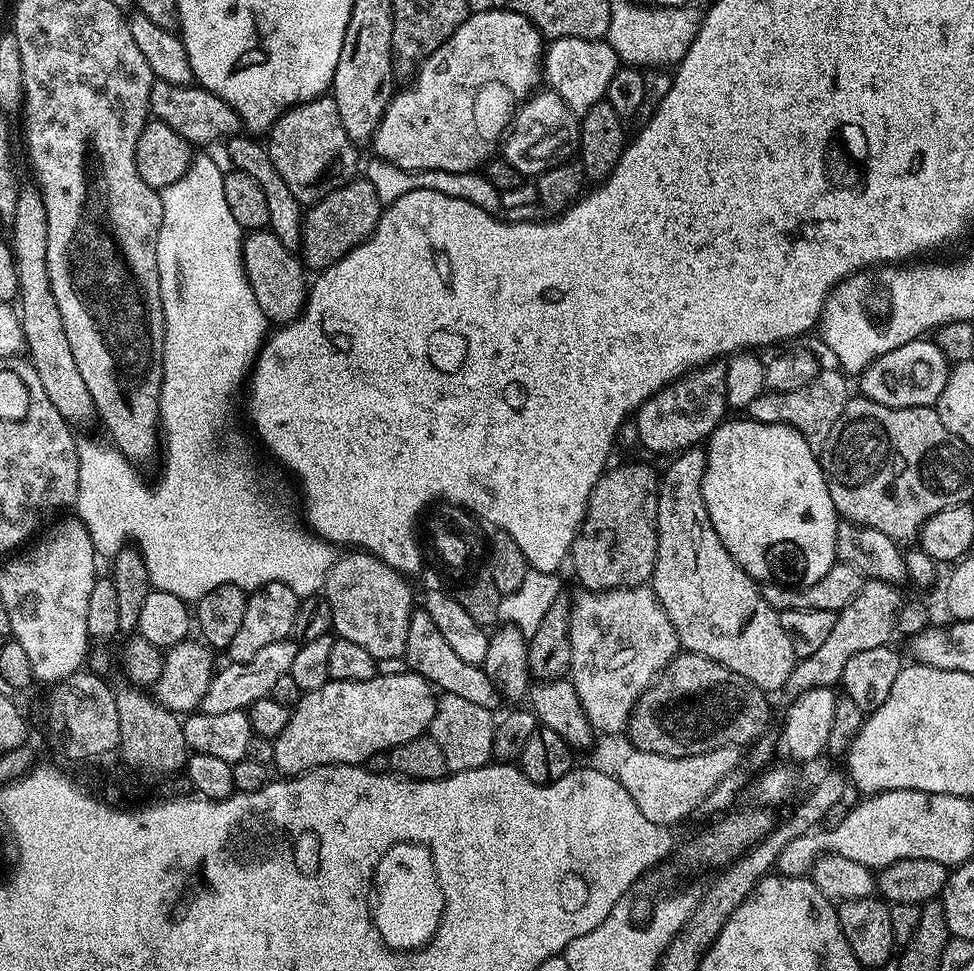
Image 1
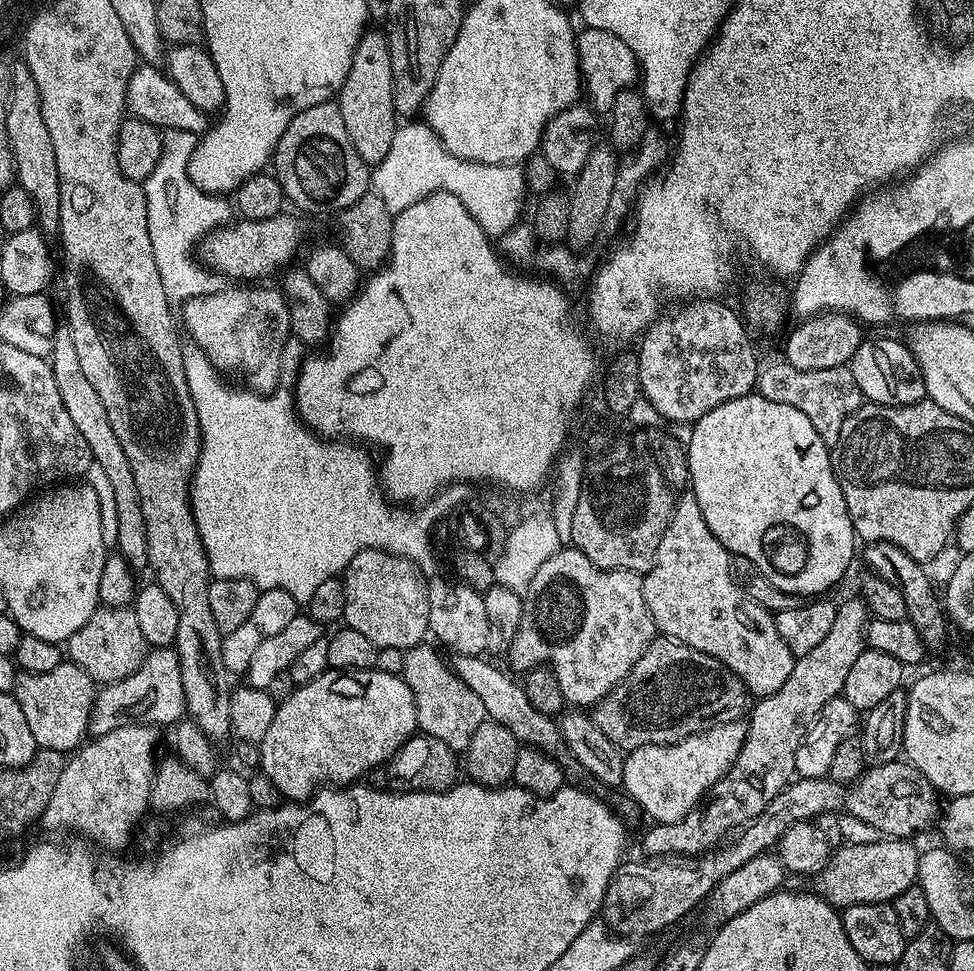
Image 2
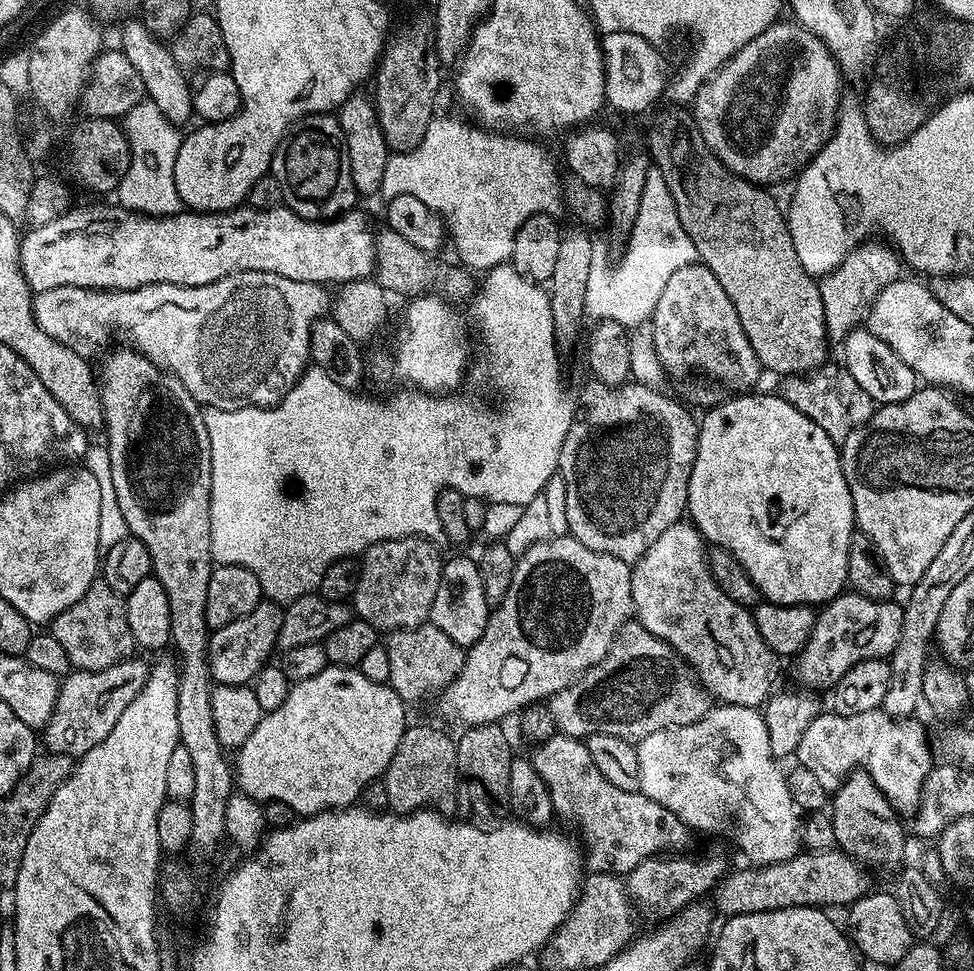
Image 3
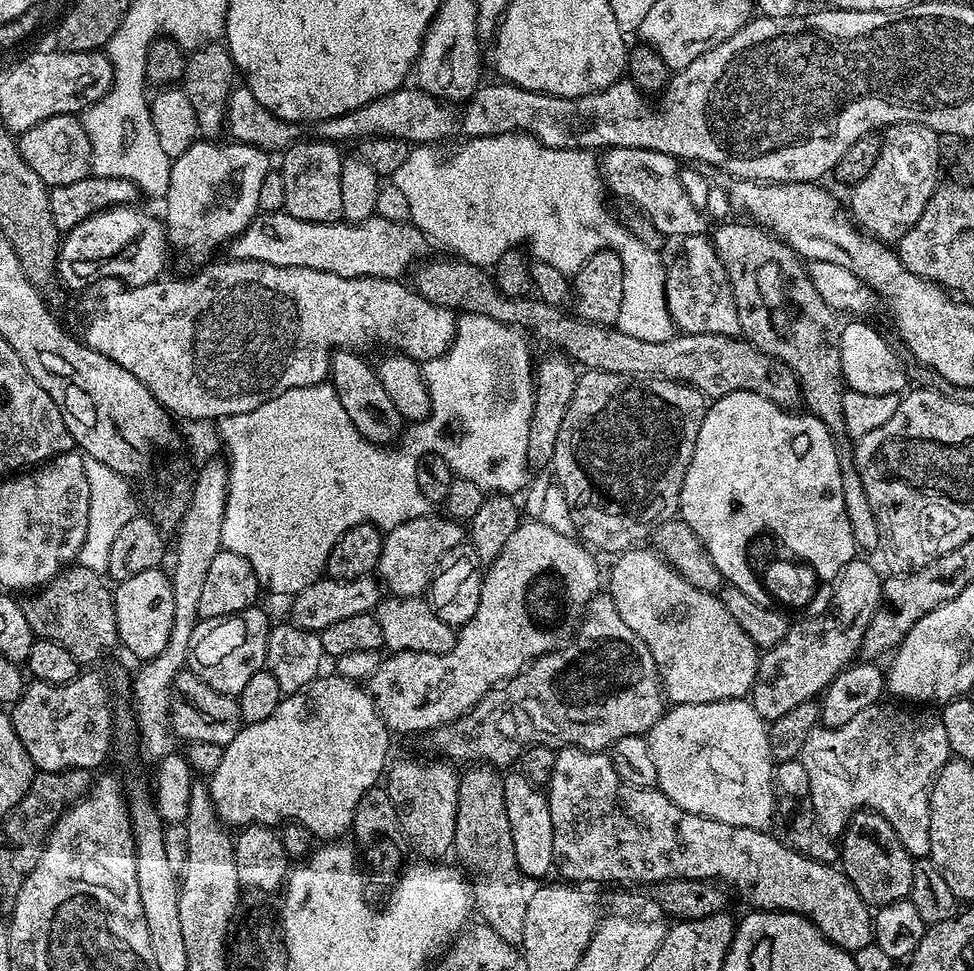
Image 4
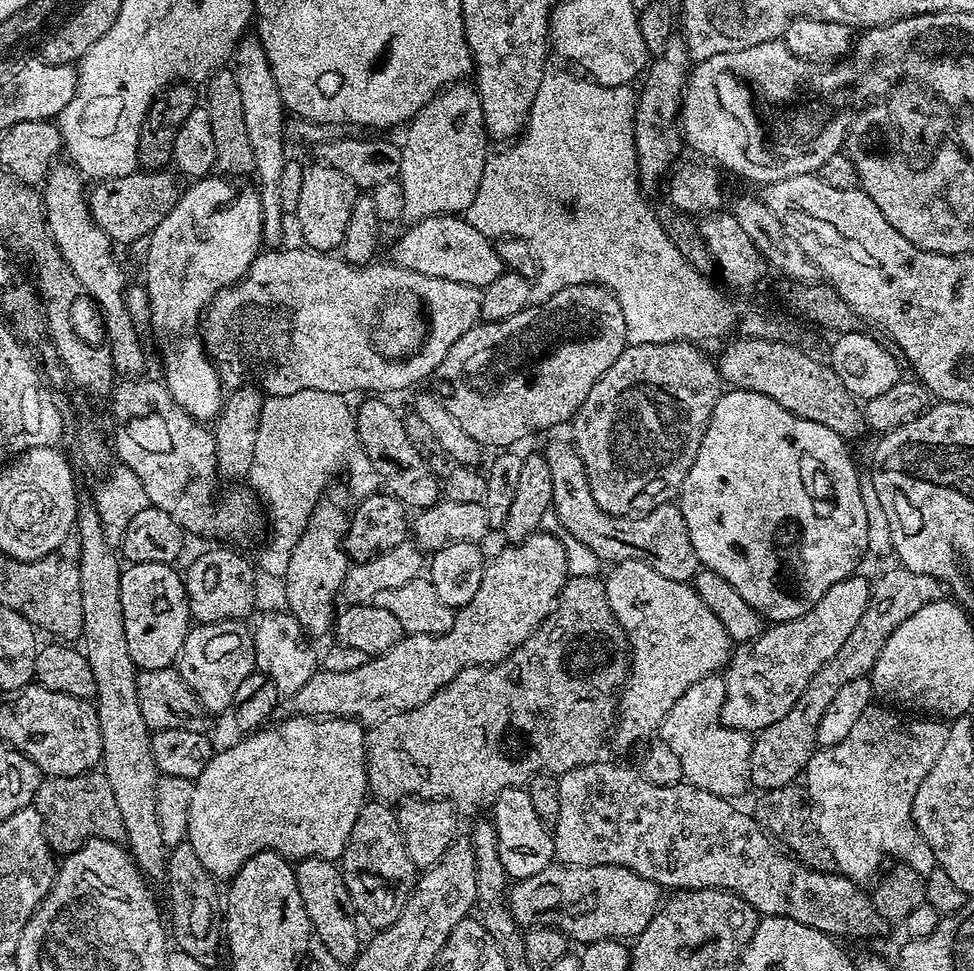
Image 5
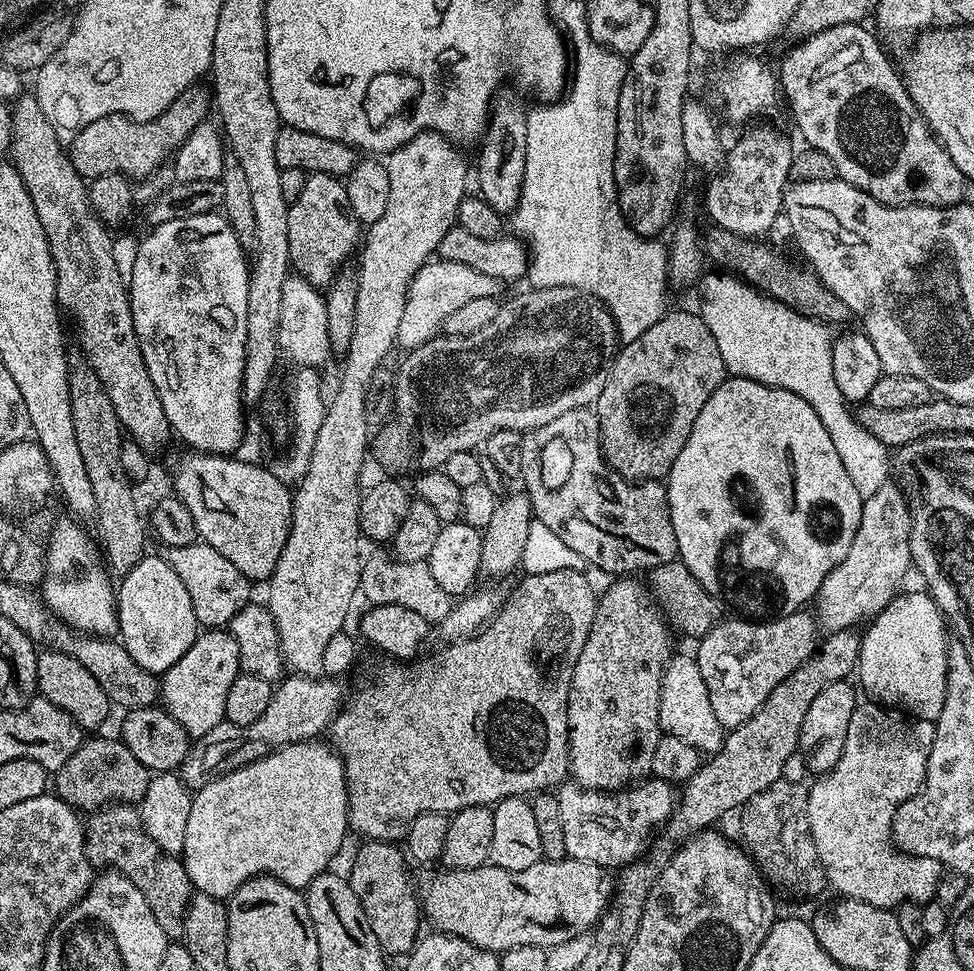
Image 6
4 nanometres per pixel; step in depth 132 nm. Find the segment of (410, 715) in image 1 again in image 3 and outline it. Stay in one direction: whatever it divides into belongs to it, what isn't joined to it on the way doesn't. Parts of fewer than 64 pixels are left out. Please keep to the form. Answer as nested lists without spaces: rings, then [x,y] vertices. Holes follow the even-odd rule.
[[[326,667],[322,670],[322,674],[314,674],[314,678],[295,681],[289,687],[286,702],[282,702],[282,706],[278,706],[278,710],[261,715],[258,726],[254,726],[254,734],[250,734],[250,738],[246,738],[246,742],[235,753],[235,783],[243,795],[252,796],[261,802],[277,800],[288,803],[301,817],[316,816],[319,812],[330,812],[337,808],[355,805],[361,799],[364,787],[372,781],[379,781],[383,777],[384,771],[390,766],[390,758],[394,758],[394,750],[398,750],[398,742],[402,742],[402,734],[406,727],[404,708],[406,708],[406,701],[391,686],[387,683],[379,684],[371,681],[370,678],[366,678],[366,674],[359,667]]]

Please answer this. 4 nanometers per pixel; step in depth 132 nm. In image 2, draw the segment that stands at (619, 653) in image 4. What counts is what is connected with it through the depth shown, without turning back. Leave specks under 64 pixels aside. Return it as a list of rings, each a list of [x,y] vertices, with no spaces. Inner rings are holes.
[[[656,638],[638,658],[638,662],[620,683],[611,688],[591,709],[592,721],[621,750],[641,748],[647,744],[673,744],[714,724],[739,720],[749,711],[750,693],[743,680],[726,671],[712,656],[702,654],[690,646],[671,638]]]

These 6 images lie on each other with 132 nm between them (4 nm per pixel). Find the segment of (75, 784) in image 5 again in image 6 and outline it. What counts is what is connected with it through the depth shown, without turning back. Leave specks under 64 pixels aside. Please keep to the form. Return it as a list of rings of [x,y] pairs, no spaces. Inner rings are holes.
[[[110,804],[106,808],[95,809],[87,818],[84,829],[85,850],[92,858],[98,859],[109,869],[121,872],[146,898],[146,906],[158,918],[158,926],[170,938],[180,938],[184,934],[184,910],[188,907],[194,889],[184,869],[180,856],[170,856],[155,845],[142,826],[139,807],[130,804]]]

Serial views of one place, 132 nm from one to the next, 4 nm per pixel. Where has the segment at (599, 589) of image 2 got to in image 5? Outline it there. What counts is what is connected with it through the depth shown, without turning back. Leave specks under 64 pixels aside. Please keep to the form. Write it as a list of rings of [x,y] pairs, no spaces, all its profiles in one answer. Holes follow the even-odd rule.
[[[537,530],[518,540],[509,543],[492,561],[485,563],[480,570],[480,581],[468,603],[453,615],[452,625],[448,632],[440,636],[426,634],[401,635],[400,641],[390,650],[368,658],[364,665],[356,670],[342,673],[328,673],[318,670],[293,696],[283,701],[282,708],[288,716],[318,716],[327,718],[338,716],[341,720],[354,720],[364,726],[371,726],[377,720],[393,712],[409,712],[417,708],[434,695],[442,686],[452,681],[463,668],[487,666],[503,660],[525,640],[533,629],[548,616],[552,610],[559,590],[566,579],[564,554],[560,544],[546,530]]]

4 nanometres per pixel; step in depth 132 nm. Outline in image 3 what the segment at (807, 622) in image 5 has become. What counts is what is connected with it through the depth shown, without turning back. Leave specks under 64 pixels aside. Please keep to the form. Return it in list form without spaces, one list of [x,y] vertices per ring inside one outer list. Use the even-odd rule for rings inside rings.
[[[845,590],[819,609],[806,646],[794,658],[796,676],[808,690],[831,689],[858,662],[882,660],[892,655],[902,633],[903,607],[887,600],[871,600]]]

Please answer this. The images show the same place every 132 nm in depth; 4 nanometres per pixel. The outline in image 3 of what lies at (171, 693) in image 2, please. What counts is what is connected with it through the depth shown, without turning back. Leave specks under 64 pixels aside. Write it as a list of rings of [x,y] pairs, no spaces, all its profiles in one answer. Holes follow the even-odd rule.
[[[129,658],[97,672],[76,670],[63,677],[54,710],[42,729],[43,747],[45,744],[48,752],[73,758],[94,750],[94,746],[98,746],[98,742],[102,742],[102,738],[114,730],[114,722],[122,718],[122,710],[126,710],[126,706],[138,698],[138,690],[142,690],[146,682],[149,665],[136,659]]]

